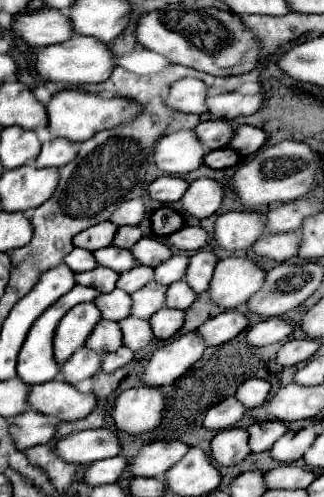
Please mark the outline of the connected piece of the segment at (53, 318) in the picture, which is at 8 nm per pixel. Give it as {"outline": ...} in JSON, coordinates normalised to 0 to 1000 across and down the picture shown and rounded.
{"outline":[[[231,573],[207,594],[194,594],[176,610],[164,610],[133,634],[120,634],[120,642],[102,650],[102,658],[90,662],[90,674],[59,706],[59,718],[52,718],[52,759],[71,763],[83,775],[108,775],[108,771],[139,771],[139,767],[157,767],[176,751],[182,751],[182,734],[170,730],[164,722],[164,670],[170,670],[170,658],[182,650],[182,642],[219,622],[231,618],[238,610],[269,610],[269,606],[287,606],[293,594],[306,594],[293,581],[281,577],[256,577],[256,573]]]}

